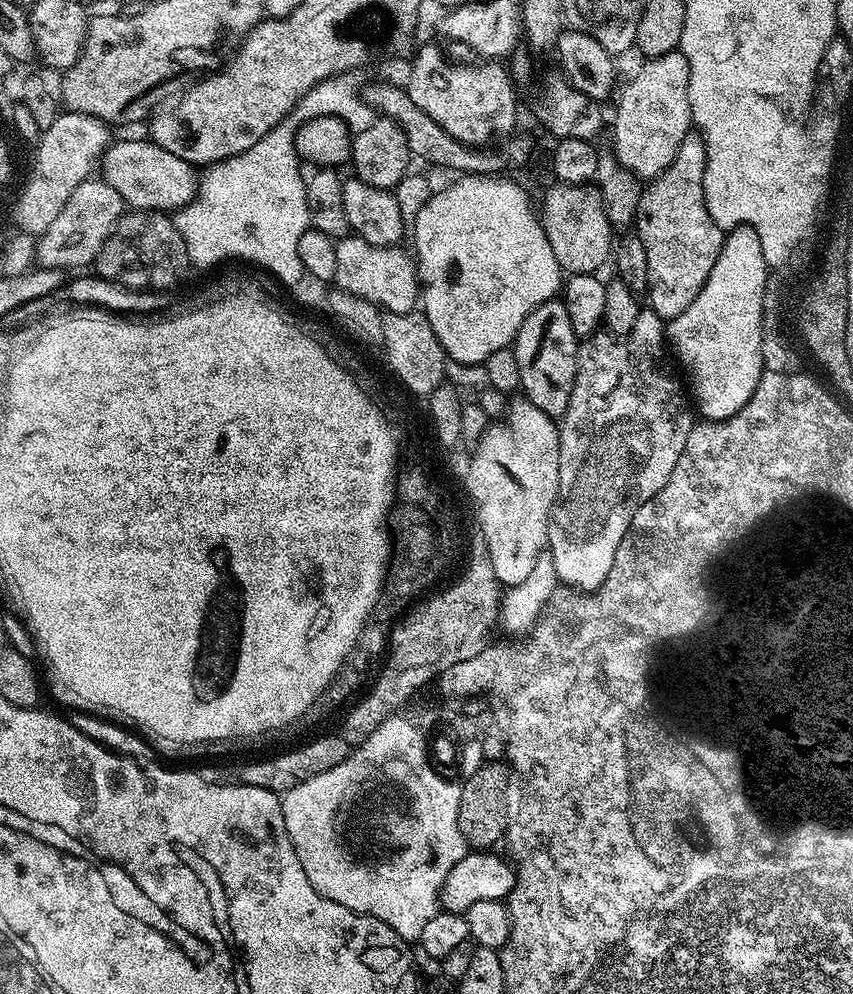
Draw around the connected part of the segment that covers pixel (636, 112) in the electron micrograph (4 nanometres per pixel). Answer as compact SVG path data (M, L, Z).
M677 50L651 57L623 90L614 118L613 151L624 166L637 176L650 180L664 172L677 156L682 139L692 126L692 111L689 108L689 63L683 52Z

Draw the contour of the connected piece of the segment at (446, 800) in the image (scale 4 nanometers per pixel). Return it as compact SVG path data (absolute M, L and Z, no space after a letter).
M395 720L381 727L380 732L364 745L364 751L357 753L344 767L329 772L319 780L310 778L283 793L280 805L286 822L286 830L298 854L298 862L302 862L302 870L306 870L306 878L310 878L310 886L314 886L314 890L318 890L322 898L330 902L338 902L338 906L346 906L346 910L354 910L363 916L378 918L378 922L386 922L386 926L390 926L390 930L394 930L394 934L398 934L403 940L419 941L426 922L430 922L430 918L434 918L440 908L440 888L446 882L446 874L450 874L450 870L454 870L454 866L458 866L458 862L466 854L462 830L458 826L461 785L451 784L452 782L451 779L428 771L427 764L424 763L420 736L417 736L416 732L408 727L408 724Z

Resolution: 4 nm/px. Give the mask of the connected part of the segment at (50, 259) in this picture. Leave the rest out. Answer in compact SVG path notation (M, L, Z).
M89 178L81 182L78 186L78 190L74 190L74 194L70 194L70 198L66 198L66 206L62 206L62 211L58 213L58 218L54 218L54 222L50 222L50 226L41 232L38 239L36 240L36 254L34 257L35 263L42 268L53 268L55 270L65 270L64 268L80 268L76 270L84 270L84 268L95 261L96 255L104 249L104 244L108 241L108 237L112 235L112 229L116 227L117 222L126 211L126 205L124 200L112 186L110 186L103 178Z

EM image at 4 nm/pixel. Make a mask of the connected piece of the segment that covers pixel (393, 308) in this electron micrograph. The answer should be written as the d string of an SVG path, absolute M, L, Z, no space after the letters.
M349 234L336 240L338 270L334 281L341 292L349 292L369 300L385 313L406 313L417 307L422 285L418 279L415 259L403 252L403 247L374 246L366 238Z

